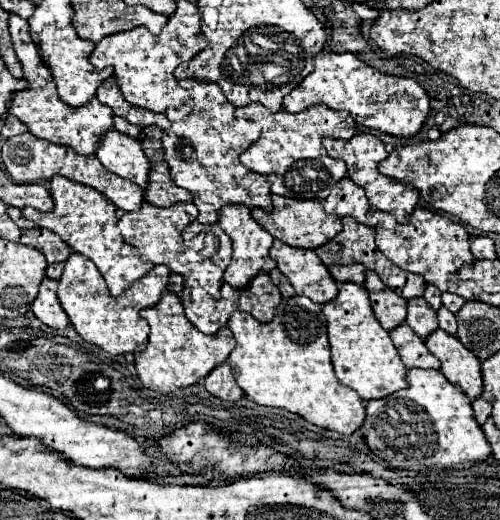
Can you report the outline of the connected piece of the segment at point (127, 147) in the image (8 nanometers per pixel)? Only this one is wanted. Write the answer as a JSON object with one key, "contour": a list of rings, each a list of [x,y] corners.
{"contour":[[[110,129],[100,137],[96,157],[110,173],[116,173],[146,189],[150,163],[136,139]]]}

